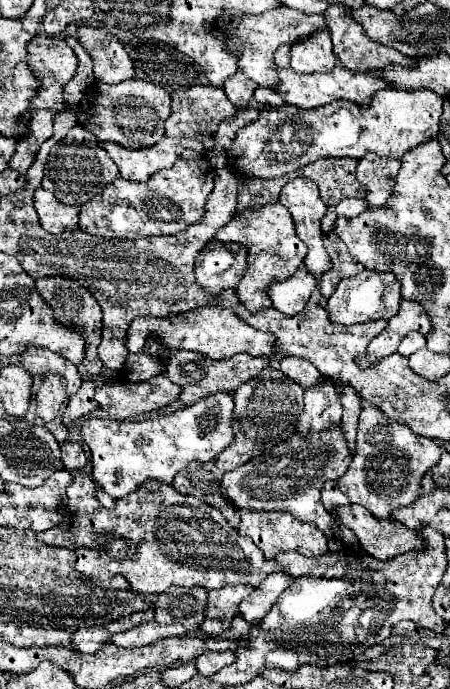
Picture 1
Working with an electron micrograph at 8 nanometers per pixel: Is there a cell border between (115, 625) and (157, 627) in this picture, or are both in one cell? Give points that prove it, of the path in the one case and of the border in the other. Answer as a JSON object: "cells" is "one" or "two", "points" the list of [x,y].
{"cells":"two","points":[[109,643],[110,638],[115,633],[129,630],[142,622],[151,620],[155,614],[154,606]]}

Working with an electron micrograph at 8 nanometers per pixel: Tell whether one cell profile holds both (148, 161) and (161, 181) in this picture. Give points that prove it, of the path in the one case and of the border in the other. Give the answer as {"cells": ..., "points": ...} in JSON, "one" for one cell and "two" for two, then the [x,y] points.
{"cells":"two","points":[[119,177],[132,182],[142,183],[150,179],[151,175],[154,175],[156,172],[171,168],[178,160],[204,157]]}

